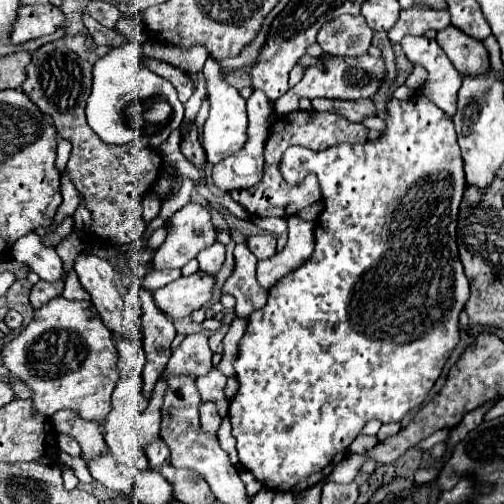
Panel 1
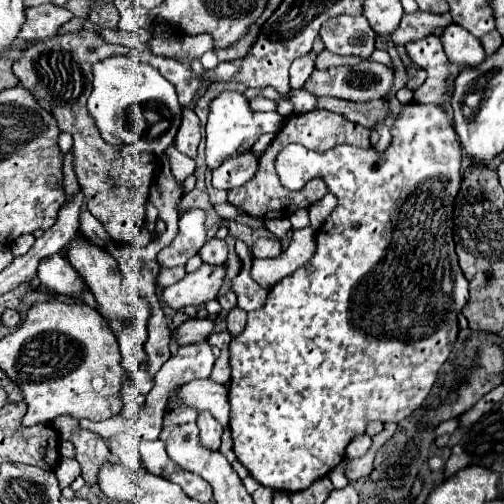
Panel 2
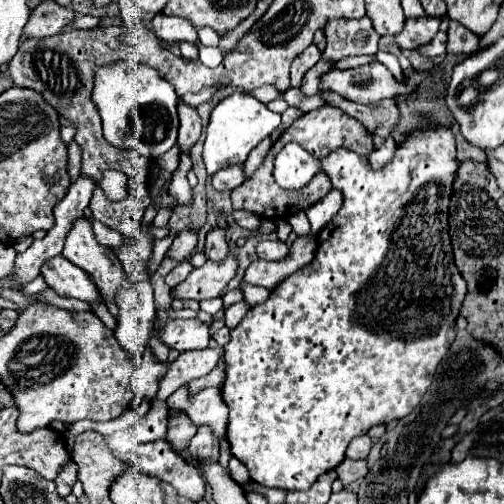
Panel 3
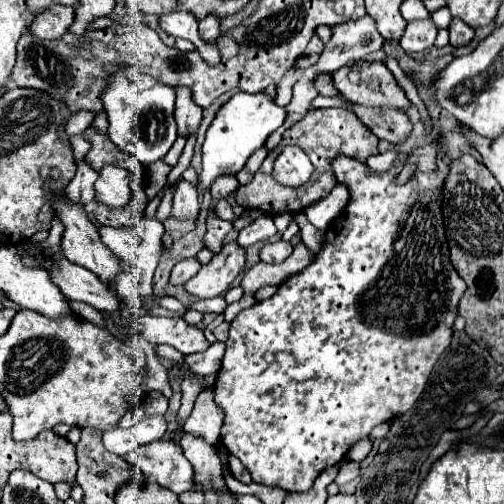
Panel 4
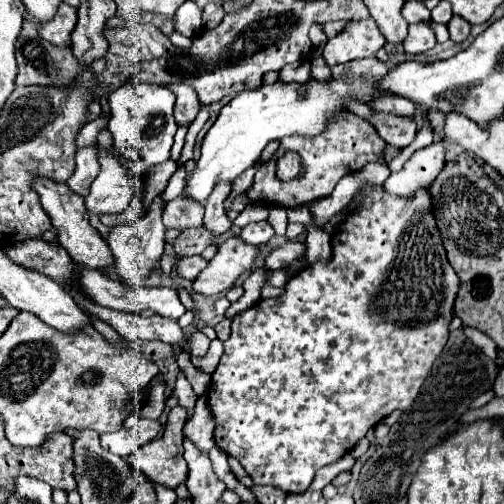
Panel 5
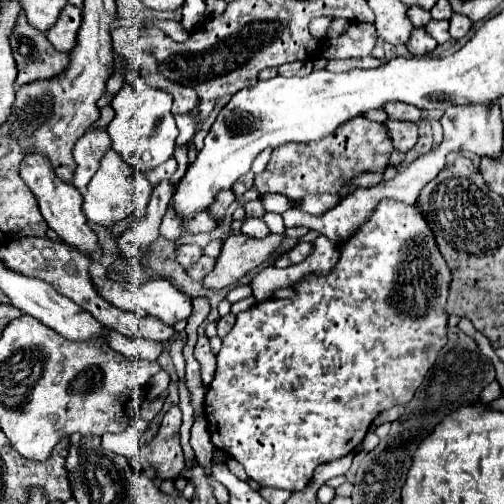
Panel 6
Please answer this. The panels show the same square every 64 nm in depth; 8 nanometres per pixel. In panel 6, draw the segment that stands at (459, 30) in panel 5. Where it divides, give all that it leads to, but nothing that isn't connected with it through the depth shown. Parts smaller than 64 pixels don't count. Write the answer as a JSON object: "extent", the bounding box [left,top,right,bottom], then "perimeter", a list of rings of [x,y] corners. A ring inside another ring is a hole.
{"extent":[450,14,472,40],"perimeter":[[[454,14],[454,16],[450,18],[450,36],[456,38],[456,40],[460,40],[460,38],[464,38],[464,36],[468,34],[470,26],[472,26],[472,22],[470,22],[466,16]]]}

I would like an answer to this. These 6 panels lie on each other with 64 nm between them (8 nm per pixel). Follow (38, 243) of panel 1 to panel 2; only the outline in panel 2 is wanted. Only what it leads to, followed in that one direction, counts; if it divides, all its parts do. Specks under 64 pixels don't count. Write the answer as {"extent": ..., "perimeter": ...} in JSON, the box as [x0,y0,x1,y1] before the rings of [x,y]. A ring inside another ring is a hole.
{"extent":[12,234,86,294],"perimeter":[[[24,234],[24,236],[20,236],[18,240],[14,240],[14,244],[12,244],[12,254],[14,254],[14,258],[18,258],[18,256],[24,256],[32,246],[34,246],[34,236],[32,234]],[[60,254],[48,256],[48,260],[40,260],[36,272],[40,282],[54,288],[58,294],[78,294],[86,288],[70,262]]]}

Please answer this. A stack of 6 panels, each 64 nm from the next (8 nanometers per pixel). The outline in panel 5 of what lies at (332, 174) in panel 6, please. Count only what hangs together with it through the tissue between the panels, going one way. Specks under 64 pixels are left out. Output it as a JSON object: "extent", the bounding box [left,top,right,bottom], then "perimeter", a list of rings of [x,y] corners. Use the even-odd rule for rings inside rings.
{"extent":[246,112,386,208],"perimeter":[[[338,112],[328,122],[328,128],[318,136],[286,136],[284,140],[280,140],[280,148],[276,150],[276,154],[258,168],[254,184],[246,190],[246,196],[250,202],[264,206],[282,206],[282,208],[304,206],[308,202],[330,196],[338,180],[346,176],[346,164],[352,168],[364,168],[368,162],[374,160],[382,162],[384,146],[386,142],[380,140],[380,136],[376,136],[376,130],[364,118],[352,112]],[[288,150],[296,150],[300,154],[306,172],[292,182],[282,182],[276,180],[276,160],[284,156],[284,152]]]}

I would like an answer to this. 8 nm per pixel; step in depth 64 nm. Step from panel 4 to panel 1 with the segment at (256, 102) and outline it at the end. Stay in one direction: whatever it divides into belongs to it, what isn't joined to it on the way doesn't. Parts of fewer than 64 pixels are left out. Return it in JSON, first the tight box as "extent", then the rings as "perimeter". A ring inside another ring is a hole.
{"extent":[202,58,248,164],"perimeter":[[[208,58],[202,74],[206,80],[206,92],[208,92],[208,102],[210,102],[210,116],[204,122],[204,150],[208,156],[208,162],[218,164],[226,156],[236,154],[246,142],[246,126],[248,126],[246,102],[238,94],[238,90],[224,80],[220,72],[220,64],[216,60]]]}

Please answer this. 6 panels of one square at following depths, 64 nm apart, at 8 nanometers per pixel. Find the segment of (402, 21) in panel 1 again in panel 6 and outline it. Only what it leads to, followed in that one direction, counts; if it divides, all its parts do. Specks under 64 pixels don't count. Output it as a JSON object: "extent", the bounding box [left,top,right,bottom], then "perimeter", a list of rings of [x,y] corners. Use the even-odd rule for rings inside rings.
{"extent":[406,28,438,56],"perimeter":[[[414,28],[410,40],[406,42],[408,52],[410,54],[420,54],[420,56],[428,56],[436,46],[438,46],[438,42],[424,28]]]}

